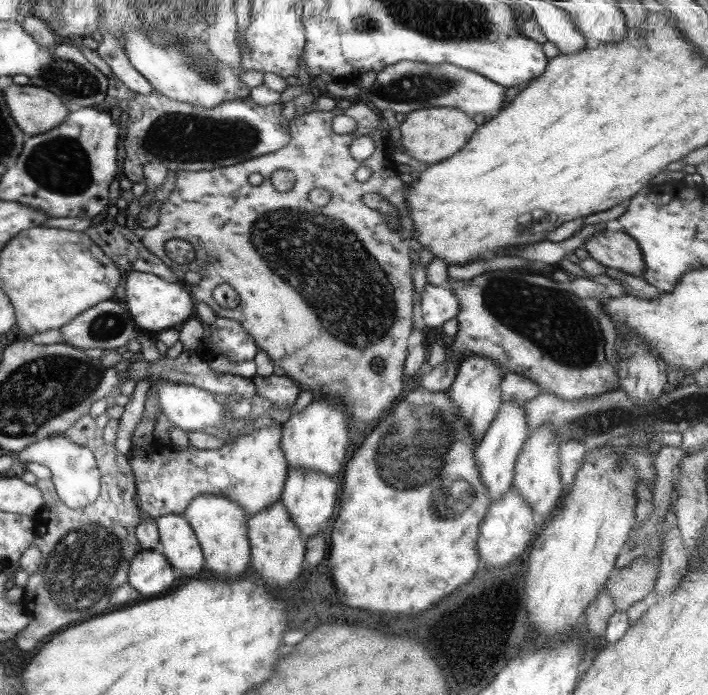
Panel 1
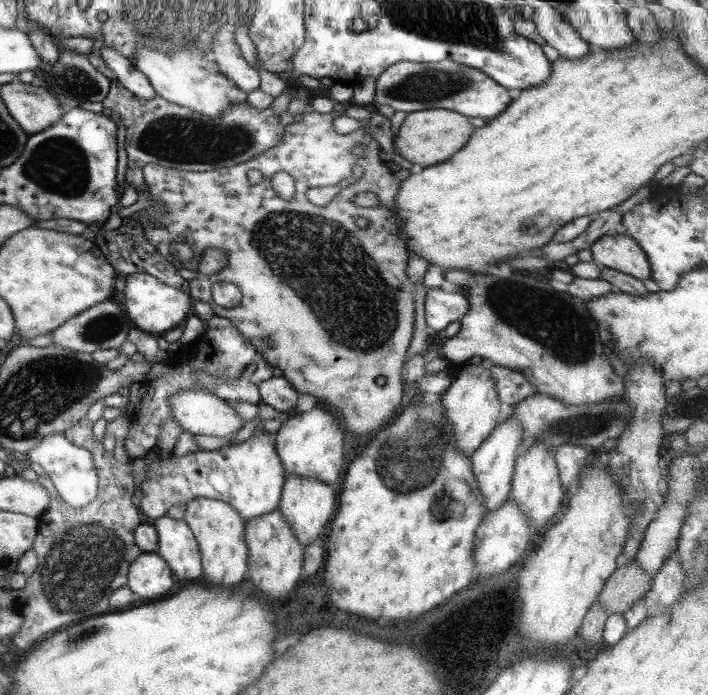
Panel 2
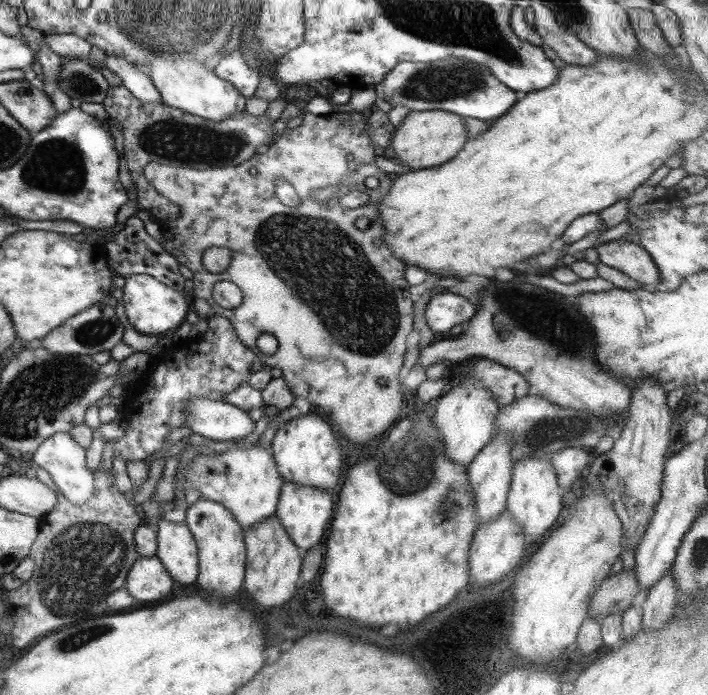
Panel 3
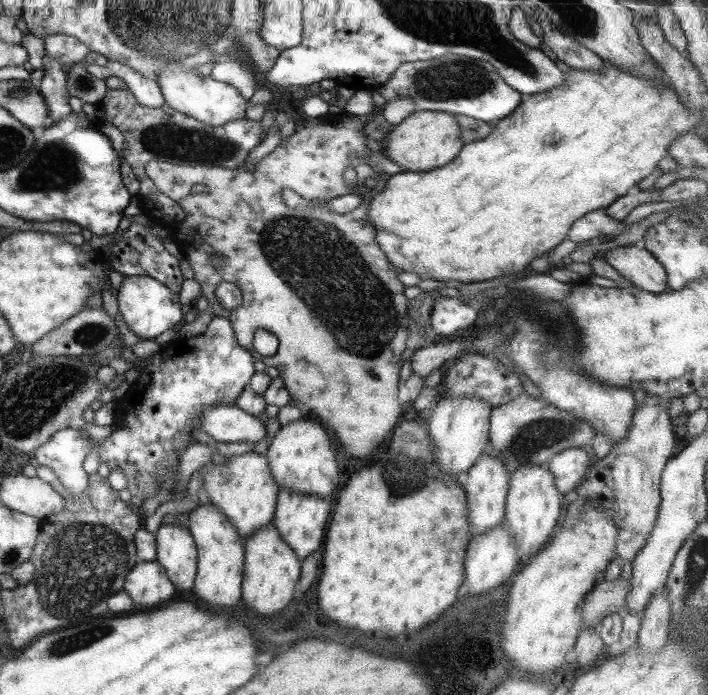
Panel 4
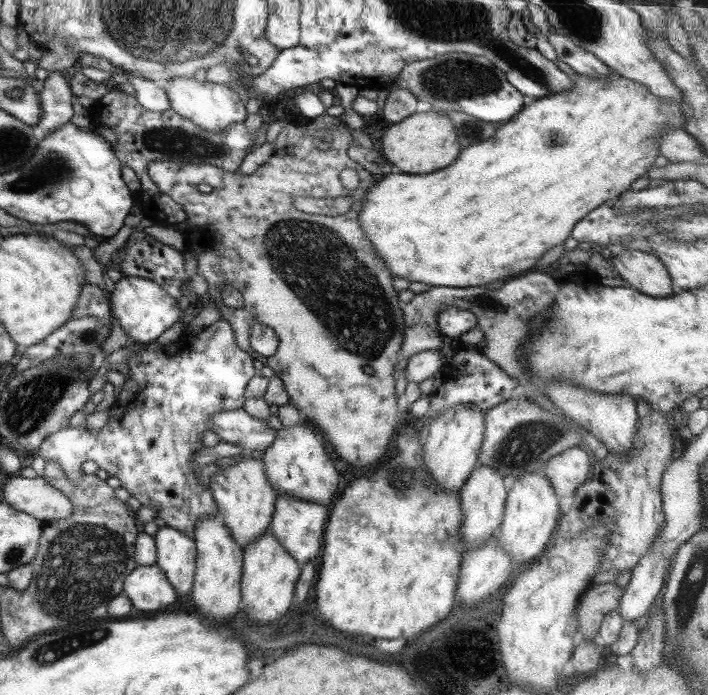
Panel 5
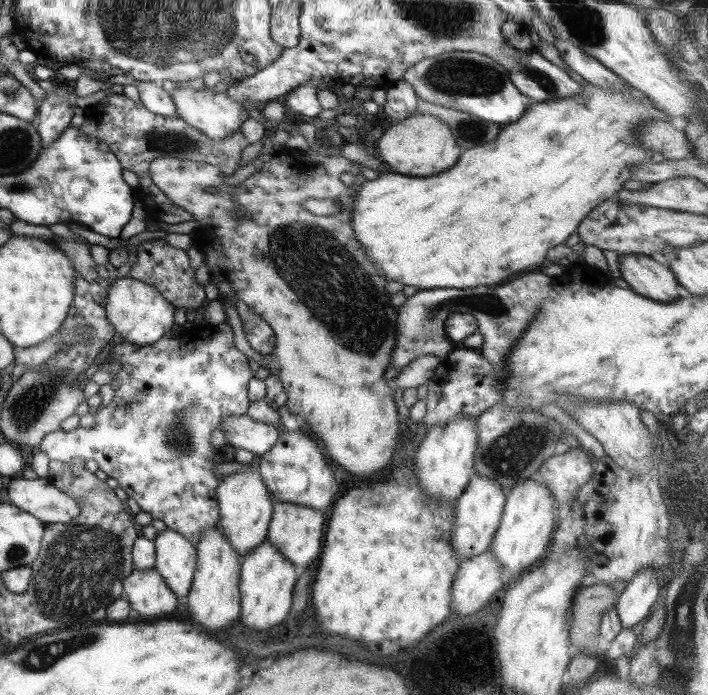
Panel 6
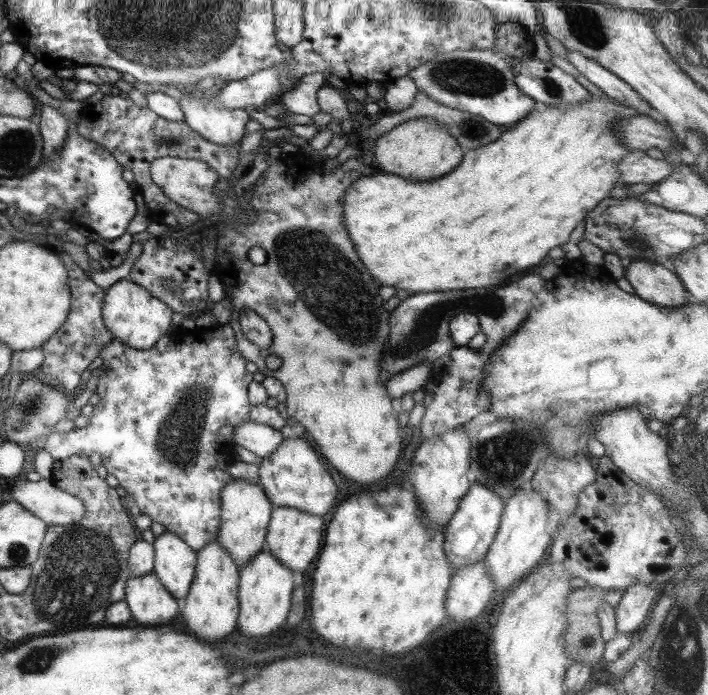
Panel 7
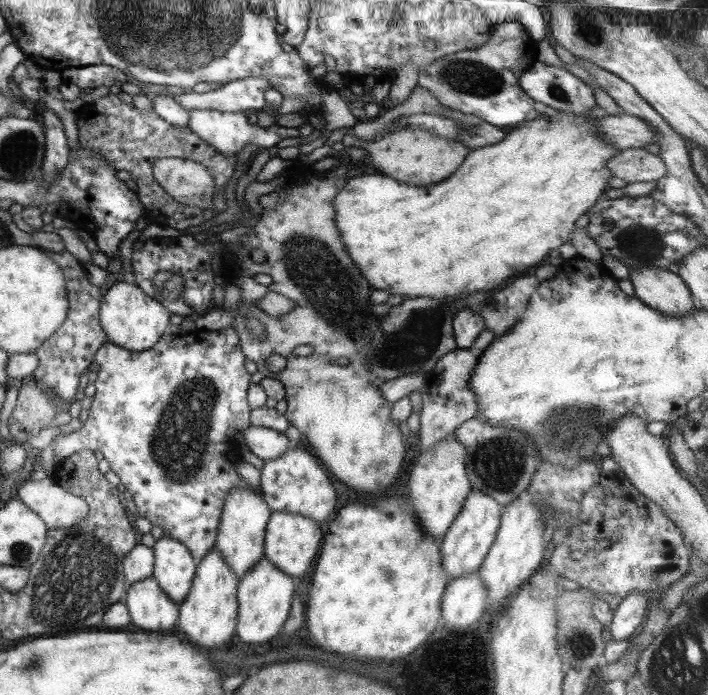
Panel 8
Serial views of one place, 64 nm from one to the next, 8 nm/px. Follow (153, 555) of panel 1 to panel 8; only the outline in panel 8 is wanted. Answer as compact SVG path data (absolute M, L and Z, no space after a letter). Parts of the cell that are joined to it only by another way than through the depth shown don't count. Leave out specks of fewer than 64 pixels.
M154 577L126 587L126 604L131 624L148 632L172 632L176 628L179 605L161 588Z

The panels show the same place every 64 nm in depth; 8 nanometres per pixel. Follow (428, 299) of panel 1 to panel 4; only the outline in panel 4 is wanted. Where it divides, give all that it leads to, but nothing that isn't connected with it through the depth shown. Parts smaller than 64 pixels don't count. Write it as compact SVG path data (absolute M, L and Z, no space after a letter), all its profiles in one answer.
M440 297L435 300L429 322L434 335L450 336L460 328L471 328L480 320L479 310L471 304L464 304L456 297Z

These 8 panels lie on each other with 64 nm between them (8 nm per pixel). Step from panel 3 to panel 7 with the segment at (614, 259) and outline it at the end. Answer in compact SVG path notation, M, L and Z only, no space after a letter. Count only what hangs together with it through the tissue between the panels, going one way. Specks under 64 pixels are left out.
M625 261L624 276L640 298L665 309L681 307L690 299L678 275L660 263Z

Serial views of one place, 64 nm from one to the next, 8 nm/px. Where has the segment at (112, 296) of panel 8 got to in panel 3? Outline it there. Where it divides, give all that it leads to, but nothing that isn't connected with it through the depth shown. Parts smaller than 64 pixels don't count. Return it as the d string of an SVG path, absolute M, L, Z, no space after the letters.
M131 274L125 277L124 287L125 313L129 322L142 334L160 336L166 330L177 329L186 319L191 309L190 297L174 290L149 274Z

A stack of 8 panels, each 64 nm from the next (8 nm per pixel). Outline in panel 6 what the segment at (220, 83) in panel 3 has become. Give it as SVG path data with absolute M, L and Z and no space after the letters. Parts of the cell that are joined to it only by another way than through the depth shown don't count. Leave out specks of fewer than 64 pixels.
M180 83L172 92L172 100L175 102L178 117L213 139L234 134L235 130L240 129L242 123L249 118L248 105L236 102L226 92L212 92L210 87L194 90L187 83Z

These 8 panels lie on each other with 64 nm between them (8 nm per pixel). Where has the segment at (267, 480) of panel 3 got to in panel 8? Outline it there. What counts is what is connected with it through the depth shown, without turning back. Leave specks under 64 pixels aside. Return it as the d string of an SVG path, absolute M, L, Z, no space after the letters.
M235 488L230 490L225 498L215 547L224 557L224 562L237 574L239 580L244 573L256 566L256 562L260 562L260 558L264 557L265 528L272 513L259 489L255 491L250 488L248 490Z

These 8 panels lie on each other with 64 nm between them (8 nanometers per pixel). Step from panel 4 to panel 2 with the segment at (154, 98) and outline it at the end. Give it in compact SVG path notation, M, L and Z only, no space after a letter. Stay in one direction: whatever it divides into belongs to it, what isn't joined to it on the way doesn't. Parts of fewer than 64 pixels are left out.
M103 45L100 48L100 54L104 62L115 72L119 84L125 90L145 99L157 95L148 78L133 65L132 60L108 45Z

